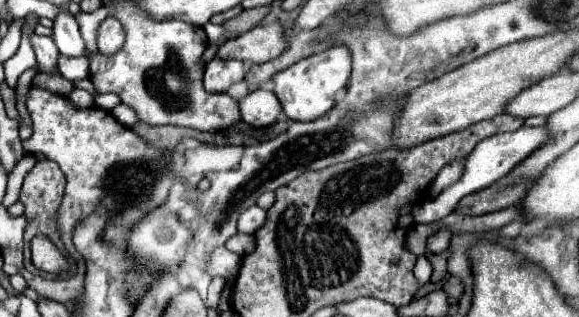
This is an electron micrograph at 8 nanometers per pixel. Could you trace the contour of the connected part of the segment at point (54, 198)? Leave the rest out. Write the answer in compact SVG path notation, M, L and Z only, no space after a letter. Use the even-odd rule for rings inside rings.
M40 159L34 165L34 169L24 177L24 185L22 185L22 191L20 191L20 203L24 203L24 207L26 207L24 217L28 219L28 227L26 227L26 233L24 233L24 267L34 275L42 275L42 277L48 275L48 273L36 269L32 259L30 259L30 241L34 239L34 235L44 235L46 239L52 239L56 245L62 245L60 237L58 237L58 229L54 225L54 215L58 211L58 205L62 203L64 185L66 185L66 177L64 177L62 169L58 167L58 163L54 163L50 159Z

